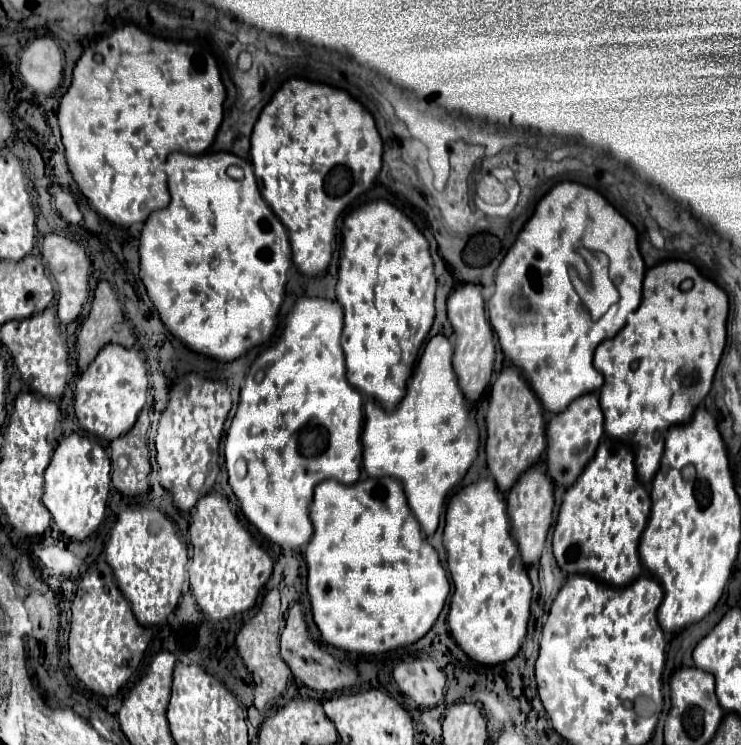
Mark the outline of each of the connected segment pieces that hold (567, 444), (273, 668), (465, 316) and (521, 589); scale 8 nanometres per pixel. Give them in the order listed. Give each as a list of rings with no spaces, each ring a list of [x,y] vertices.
[[[586,393],[574,399],[562,413],[558,413],[554,419],[550,419],[546,427],[546,467],[548,475],[556,485],[572,485],[576,477],[580,475],[580,469],[592,459],[592,453],[596,453],[596,445],[604,433],[604,415],[602,407],[598,403],[596,393]]]
[[[270,589],[264,595],[258,613],[236,635],[236,645],[238,645],[240,657],[244,659],[248,671],[254,679],[254,707],[256,709],[266,707],[268,701],[272,701],[274,697],[284,693],[288,677],[290,677],[290,669],[284,663],[284,659],[280,657],[278,639],[280,639],[280,593],[278,593],[278,589]]]
[[[464,283],[456,287],[448,295],[448,319],[454,327],[456,335],[456,349],[454,349],[454,371],[458,375],[460,389],[466,393],[470,401],[480,399],[486,385],[490,383],[492,371],[494,371],[494,357],[496,357],[496,345],[494,345],[494,333],[490,329],[488,317],[486,317],[486,299],[482,295],[482,285]]]
[[[482,479],[472,485],[466,485],[450,499],[446,509],[446,525],[444,525],[444,547],[448,551],[446,557],[448,571],[454,581],[454,595],[448,613],[448,629],[452,637],[462,647],[462,651],[468,653],[478,663],[496,665],[512,659],[526,637],[532,583],[526,565],[522,563],[518,543],[514,541],[510,531],[506,497],[500,489],[496,489],[494,479]]]

